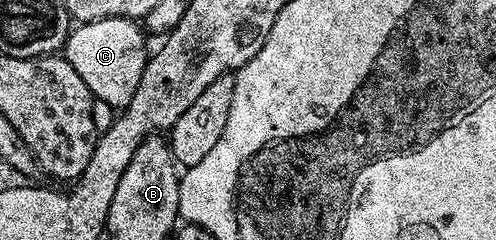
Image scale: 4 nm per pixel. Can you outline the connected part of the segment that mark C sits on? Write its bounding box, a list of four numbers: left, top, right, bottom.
[63,19,147,109]

